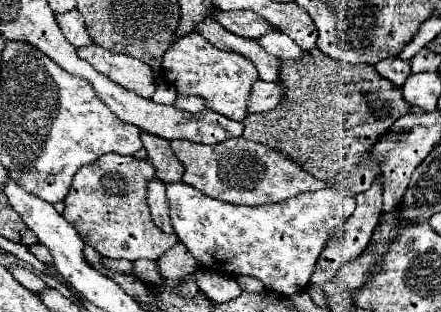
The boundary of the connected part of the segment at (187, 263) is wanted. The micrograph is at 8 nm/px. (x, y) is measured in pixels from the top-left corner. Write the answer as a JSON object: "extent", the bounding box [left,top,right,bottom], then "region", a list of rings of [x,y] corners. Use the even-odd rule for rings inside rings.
{"extent":[159,242,199,280],"region":[[[177,242],[177,246],[173,246],[173,250],[165,252],[159,258],[159,272],[163,274],[163,278],[169,278],[169,280],[181,278],[183,274],[193,272],[197,266],[199,266],[197,258],[193,260],[189,250],[181,242]]]}

